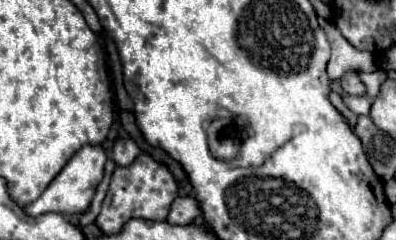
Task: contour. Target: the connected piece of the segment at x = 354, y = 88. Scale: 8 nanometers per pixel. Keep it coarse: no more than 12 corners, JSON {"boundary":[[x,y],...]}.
{"boundary":[[357,72],[343,74],[341,86],[347,94],[363,96],[365,86]]}

